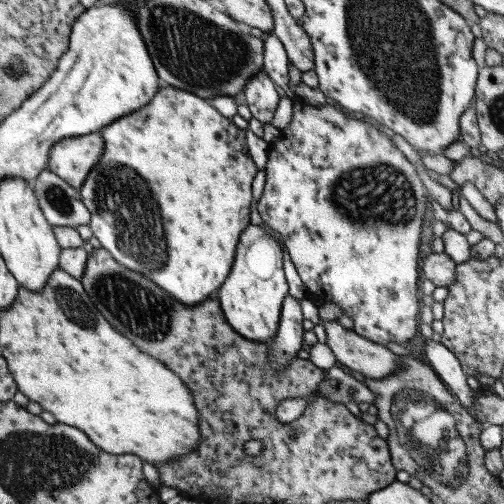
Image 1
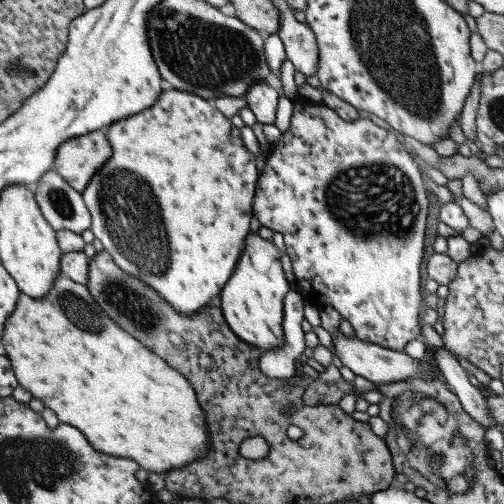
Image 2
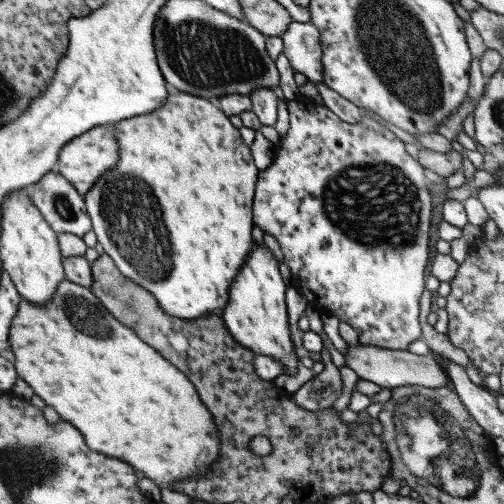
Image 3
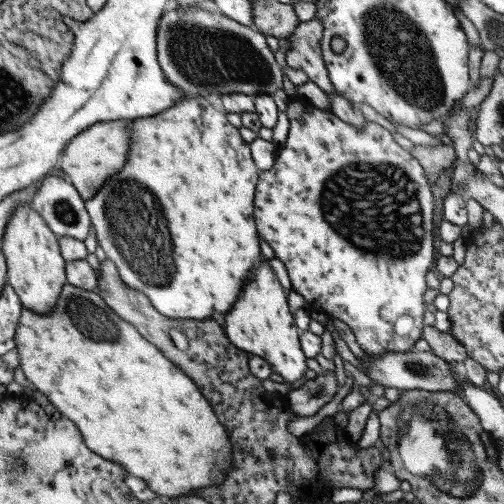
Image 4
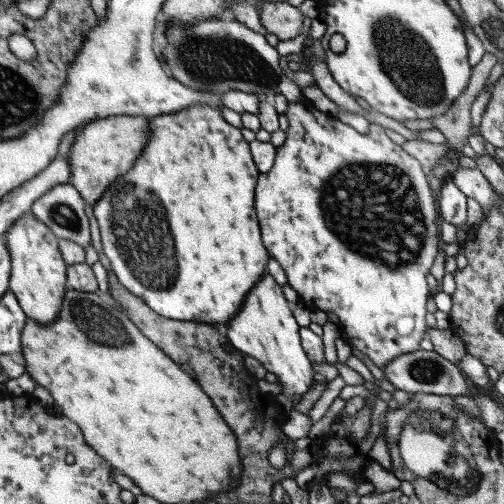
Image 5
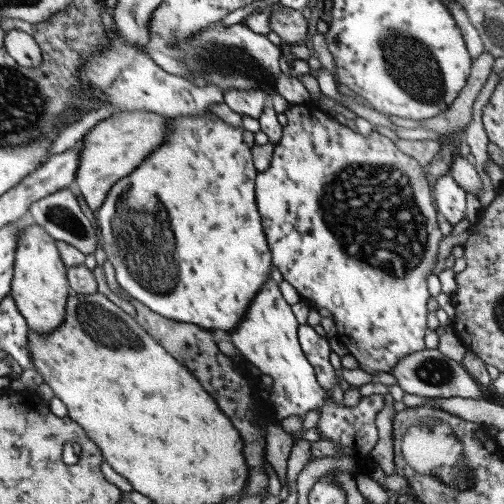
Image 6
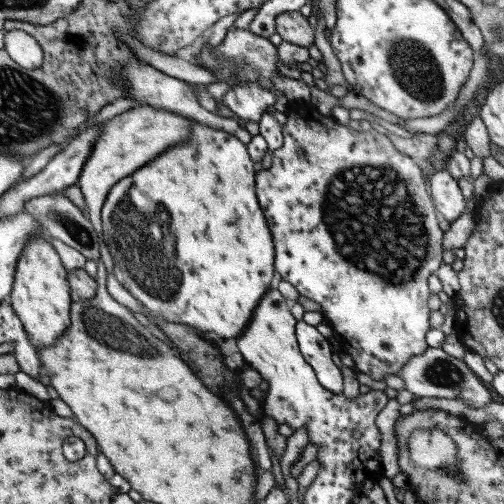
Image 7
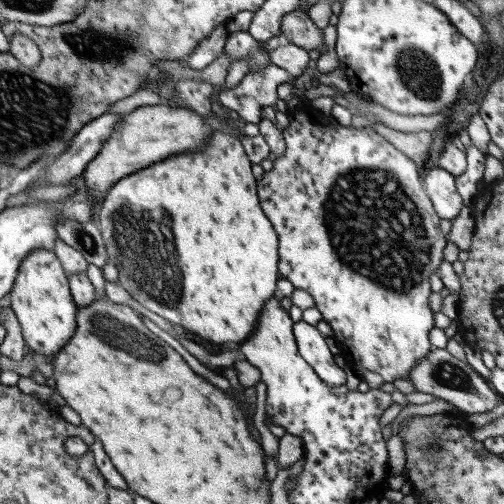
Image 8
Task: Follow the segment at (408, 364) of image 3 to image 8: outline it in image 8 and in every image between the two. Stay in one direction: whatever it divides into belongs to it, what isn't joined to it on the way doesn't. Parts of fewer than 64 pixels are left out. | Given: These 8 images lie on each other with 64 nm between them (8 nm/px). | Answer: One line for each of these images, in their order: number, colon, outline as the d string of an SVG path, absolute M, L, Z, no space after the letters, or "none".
4: M431 350L429 352L393 352L393 354L385 354L377 360L369 360L367 366L367 376L375 382L381 382L387 388L399 388L401 392L407 390L425 390L425 392L453 392L459 394L461 392L461 384L455 380L453 372L449 370L449 362L435 356Z
5: M417 350L417 352L409 352L409 354L401 354L397 358L393 358L385 368L383 368L385 378L403 392L413 394L429 394L429 396L451 396L451 398L459 398L459 396L467 396L471 392L471 384L463 378L465 374L447 358L439 356L439 352L435 350Z
6: M427 348L421 352L413 352L399 360L399 364L391 370L391 374L397 378L399 388L407 394L423 396L423 398L471 398L471 400L483 400L481 384L477 384L463 368L461 362L447 358L437 348Z
7: M427 348L421 356L413 356L403 370L399 372L399 378L405 382L405 388L417 396L423 398L447 398L447 400L459 400L465 406L473 410L483 410L489 404L493 404L491 392L483 386L483 382L463 364L463 360L457 360L449 356L441 348Z
8: M431 348L431 352L427 354L427 360L419 362L409 372L409 378L411 378L411 384L419 392L427 392L427 394L433 394L437 398L447 400L463 414L485 414L485 412L491 412L497 406L499 394L489 386L489 382L485 378L481 378L467 362L457 360L447 350Z

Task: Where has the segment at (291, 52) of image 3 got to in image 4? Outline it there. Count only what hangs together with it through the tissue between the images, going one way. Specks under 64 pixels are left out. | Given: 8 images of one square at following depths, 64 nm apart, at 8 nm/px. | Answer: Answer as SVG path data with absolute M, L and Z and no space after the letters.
M309 20L309 22L301 22L293 36L289 38L291 50L285 56L285 64L291 66L293 70L303 70L311 82L317 84L317 88L321 88L329 98L331 96L341 96L341 92L335 90L335 86L329 80L327 68L323 64L321 58L321 42L323 38L323 26L319 20Z

